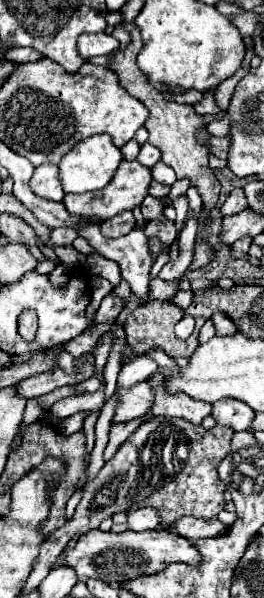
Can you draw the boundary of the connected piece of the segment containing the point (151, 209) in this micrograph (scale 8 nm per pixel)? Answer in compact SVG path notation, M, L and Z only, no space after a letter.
M146 197L146 201L140 205L142 207L142 215L146 221L154 221L164 213L166 201L164 199L156 199L156 197Z

